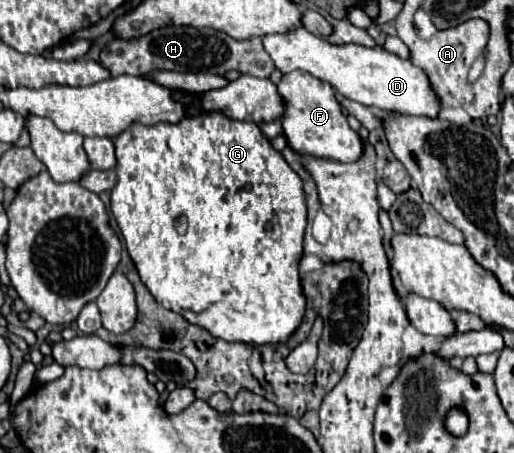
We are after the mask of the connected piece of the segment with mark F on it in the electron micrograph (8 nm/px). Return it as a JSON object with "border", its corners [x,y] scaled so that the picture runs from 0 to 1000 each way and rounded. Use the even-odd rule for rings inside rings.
{"border":[[[574,155],[554,163],[539,194],[554,225],[554,252],[547,260],[551,287],[562,322],[574,336],[605,340],[617,349],[640,349],[656,358],[687,358],[702,344],[706,313],[698,296],[679,283],[644,185],[632,185],[613,168],[601,168],[601,159]]]}

